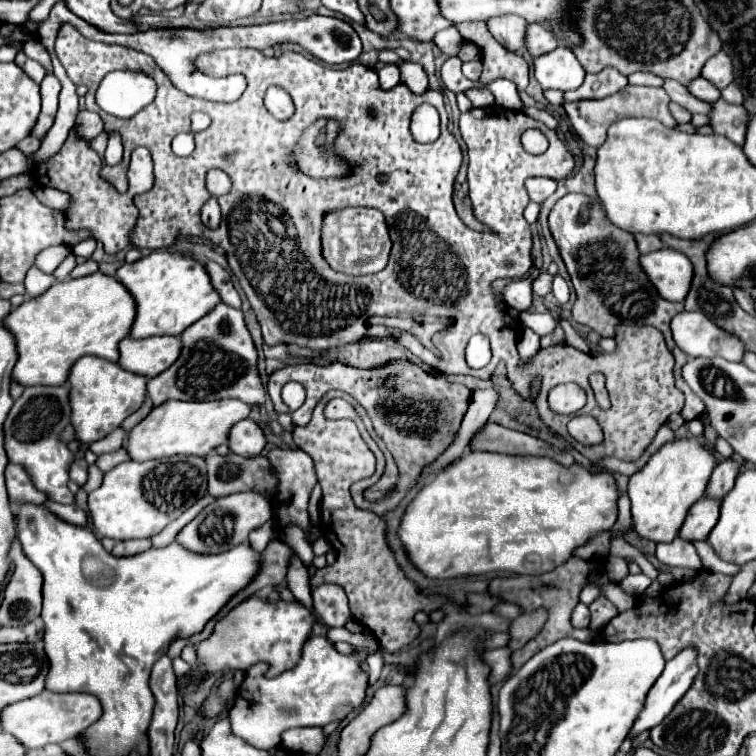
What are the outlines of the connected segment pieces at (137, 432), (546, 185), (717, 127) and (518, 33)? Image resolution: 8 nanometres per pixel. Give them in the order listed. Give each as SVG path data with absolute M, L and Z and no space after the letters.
M220 399L204 403L186 403L186 401L166 401L160 407L154 407L150 415L140 421L126 439L126 449L134 461L148 461L158 457L172 455L198 455L206 457L218 445L228 441L230 427L250 415L250 405L240 399Z
M532 177L526 181L526 189L534 203L544 203L544 199L556 191L556 181L548 177Z
M724 99L714 103L714 111L710 115L712 127L716 133L722 133L736 145L744 145L746 127L748 127L748 111L744 105L730 105Z
M500 15L486 21L490 33L510 51L518 51L526 45L526 19L518 15Z

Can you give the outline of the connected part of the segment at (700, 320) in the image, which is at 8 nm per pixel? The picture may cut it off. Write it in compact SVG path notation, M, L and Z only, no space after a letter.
M696 311L678 313L672 319L672 335L688 357L722 357L740 363L746 353L746 345L736 335L718 329L706 315Z

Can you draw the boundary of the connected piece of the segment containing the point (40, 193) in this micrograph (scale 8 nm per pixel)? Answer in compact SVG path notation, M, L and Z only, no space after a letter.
M37 187L33 190L36 198L47 207L51 209L58 209L64 211L69 206L70 196L68 193L52 189L50 187Z

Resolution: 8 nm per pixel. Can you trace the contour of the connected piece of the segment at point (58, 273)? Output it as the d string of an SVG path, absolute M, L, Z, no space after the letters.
M71 253L66 259L58 266L53 275L58 282L64 281L70 274L70 272L76 266L76 256Z

